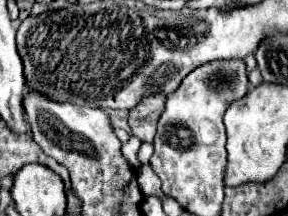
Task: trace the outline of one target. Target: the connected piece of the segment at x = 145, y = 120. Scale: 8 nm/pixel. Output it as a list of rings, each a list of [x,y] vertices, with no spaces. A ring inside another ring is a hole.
[[[153,95],[153,97],[145,97],[135,109],[129,111],[129,127],[131,133],[137,135],[141,141],[153,141],[155,137],[155,129],[157,129],[157,119],[163,111],[165,105],[165,95]]]

